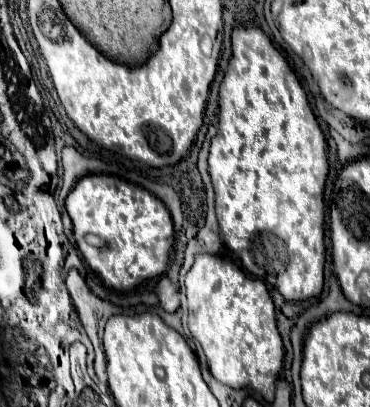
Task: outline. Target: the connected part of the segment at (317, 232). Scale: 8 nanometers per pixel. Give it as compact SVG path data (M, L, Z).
M238 27L232 31L232 57L220 85L218 119L218 133L212 139L208 155L208 171L214 185L216 217L224 243L238 255L248 273L270 283L288 301L304 301L320 295L326 251L322 201L328 175L326 139L298 77L258 27Z

